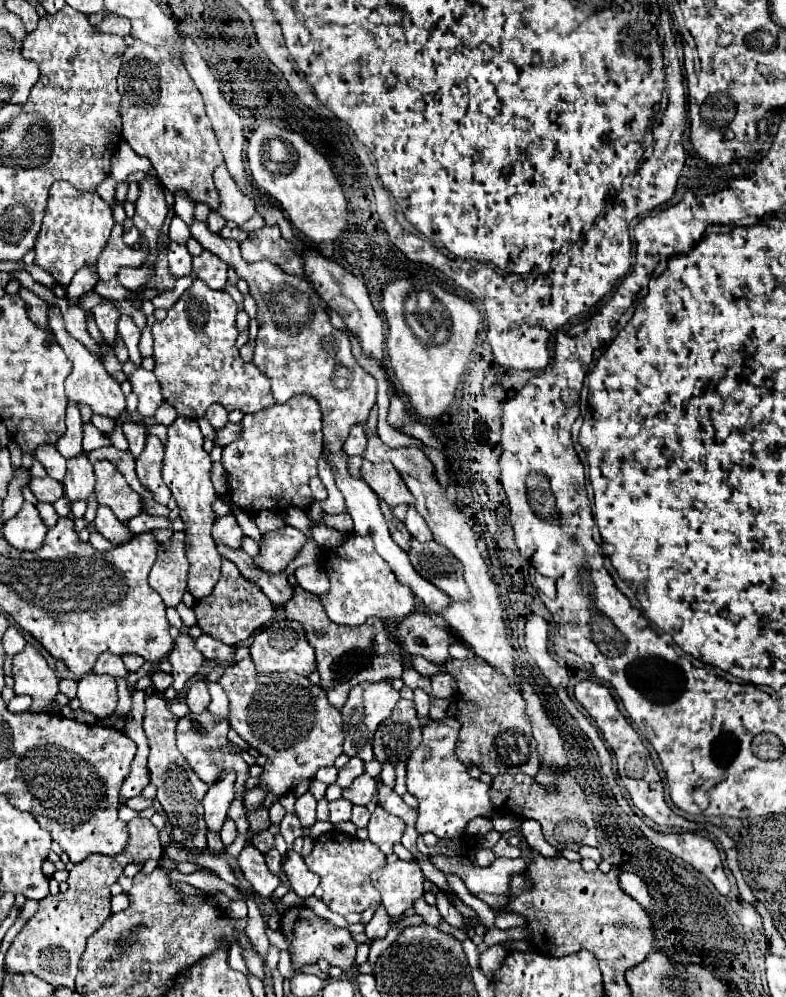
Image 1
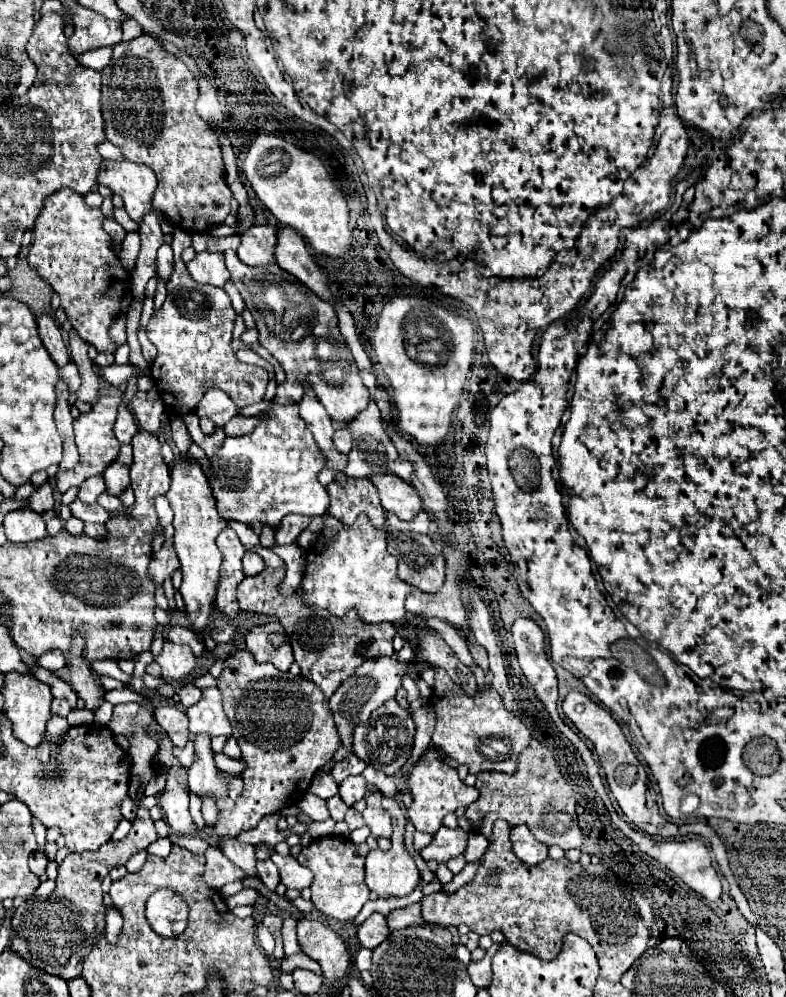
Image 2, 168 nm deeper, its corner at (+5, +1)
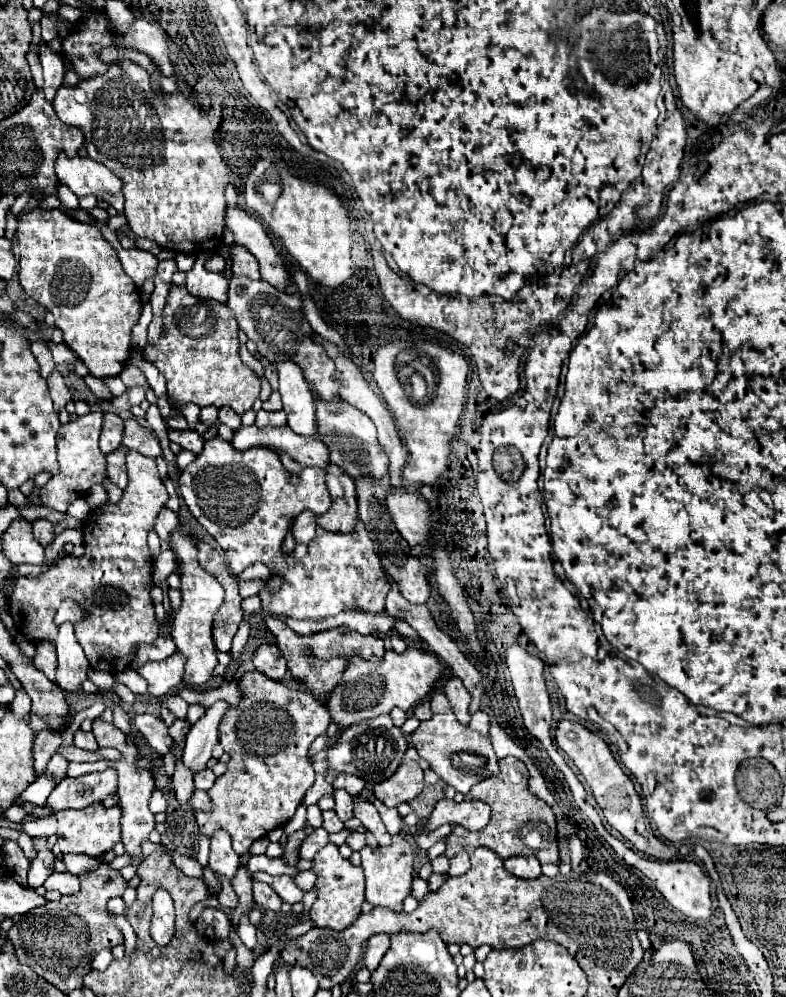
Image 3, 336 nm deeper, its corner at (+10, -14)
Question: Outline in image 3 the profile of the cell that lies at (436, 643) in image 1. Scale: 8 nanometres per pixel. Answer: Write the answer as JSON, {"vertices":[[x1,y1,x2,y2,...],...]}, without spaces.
{"vertices":[[452,676,450,680,446,680,446,684,444,684,444,694,448,696,448,700,450,700,452,708,454,708,456,720,458,720,460,724,466,724,466,726,468,726,468,722,470,722,470,712,468,712,470,694,468,694,468,690,464,688,462,680,456,678,456,676]]}

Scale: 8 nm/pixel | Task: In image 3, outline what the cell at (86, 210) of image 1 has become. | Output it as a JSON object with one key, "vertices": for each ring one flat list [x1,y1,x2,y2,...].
{"vertices":[[40,208,22,212,22,214,18,216,16,246,18,246,18,254,20,254,20,284,22,284,24,292,26,292,30,298,34,298,40,306,44,306,48,312,54,314,54,318,56,318,56,328,60,328,62,334,64,334,64,344,66,344,70,350,74,350,74,354,86,364,86,368,90,370,92,376,96,376,96,378,118,376,118,374,124,370,124,366,128,364,130,354,132,354,132,326,138,322,138,318,140,318,140,314,142,314,142,298,140,298,140,294,136,292,136,284,132,282,132,278,122,270,122,264,120,264,120,260,118,260,118,254,116,254,114,246,104,240,104,236,100,234,98,228,88,226,88,224,82,224,82,222,74,220,72,216,60,212,60,210,40,210]]}

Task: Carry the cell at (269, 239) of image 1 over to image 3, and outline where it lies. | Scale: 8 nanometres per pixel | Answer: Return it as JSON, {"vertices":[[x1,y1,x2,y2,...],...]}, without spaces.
{"vertices":[[242,246,230,248,230,270,234,276,248,276,250,280,260,280,256,258]]}

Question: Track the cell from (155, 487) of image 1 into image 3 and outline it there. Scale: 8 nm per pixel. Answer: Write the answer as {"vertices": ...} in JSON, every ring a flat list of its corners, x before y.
{"vertices":[[130,450,126,454,126,468,128,468,128,486,124,488,124,494,120,502,104,502,100,508,94,508,84,524,82,524,82,534,84,534,84,548,86,554,82,558,76,556,64,556,52,566,50,570,42,572,40,576,28,576,28,578,16,578,14,582,14,592,8,598,10,602,10,612,16,622,16,628,32,642,40,640,56,640,56,624,54,624,54,614,60,606,62,600,76,600,80,606,88,610,84,620,76,624,76,638,80,646,84,648,92,668,104,670,104,672,122,672,130,666,134,658,134,648,136,642,154,642,160,636,160,624,154,614,154,604,150,600,150,588,154,586,152,582,152,570,154,570,154,558,150,554,150,548,146,544,148,530,152,528,158,512,164,508,168,500,168,492,158,478,156,462,154,458,148,458,136,450]]}

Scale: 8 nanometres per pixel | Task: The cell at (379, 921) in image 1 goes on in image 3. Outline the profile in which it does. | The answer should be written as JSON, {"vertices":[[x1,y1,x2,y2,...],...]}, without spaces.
{"vertices":[[374,934,368,940,366,952,364,952,364,964,370,972,374,972,384,956,384,952,390,948,390,936,388,934]]}

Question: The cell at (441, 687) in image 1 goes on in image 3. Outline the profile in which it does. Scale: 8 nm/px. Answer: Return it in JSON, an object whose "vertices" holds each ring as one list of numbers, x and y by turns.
{"vertices":[[404,760,398,772,394,772,390,780,382,780,374,784,372,792,388,808,396,808,402,802,414,800,422,792,422,788,424,788,422,768,412,760]]}

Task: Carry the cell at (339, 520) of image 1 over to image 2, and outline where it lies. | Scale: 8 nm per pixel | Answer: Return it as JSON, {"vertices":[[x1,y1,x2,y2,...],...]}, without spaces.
{"vertices":[[347,479,345,485,331,483,327,485,327,493,331,497,329,513,343,521,353,523,359,513,369,515,371,523,377,529,385,529,387,525,387,511,381,507,379,495,375,485,369,479]]}

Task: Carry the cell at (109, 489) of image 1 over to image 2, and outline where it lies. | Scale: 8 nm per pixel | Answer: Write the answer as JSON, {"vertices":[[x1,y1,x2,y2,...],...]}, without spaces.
{"vertices":[[121,445,121,453,119,457,107,465,107,469,103,471,103,479,107,485,107,493,121,497,121,493,131,487,131,479,129,479,129,467,131,467,133,455,131,455,131,445]]}

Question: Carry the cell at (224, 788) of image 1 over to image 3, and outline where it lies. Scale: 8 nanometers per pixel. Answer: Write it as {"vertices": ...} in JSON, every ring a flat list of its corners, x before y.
{"vertices":[[214,702,210,708,206,708,204,716,190,728,182,758,194,774,204,770,206,762,212,758,212,748,218,744,218,724,222,722,222,716,226,716,226,710,226,702]]}

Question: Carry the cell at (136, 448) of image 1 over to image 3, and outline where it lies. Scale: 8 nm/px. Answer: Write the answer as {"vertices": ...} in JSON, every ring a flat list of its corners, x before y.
{"vertices":[[104,414,102,432,100,432,100,450,104,454,114,452,122,446,122,434,124,434,124,420,116,414]]}

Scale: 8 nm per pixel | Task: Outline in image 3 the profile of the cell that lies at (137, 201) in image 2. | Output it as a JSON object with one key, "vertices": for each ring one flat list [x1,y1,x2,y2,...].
{"vertices":[[64,152,58,154,56,160,56,176,64,182,76,196,86,194,100,194,100,192,120,192,122,180,114,176,106,166,90,160,88,156,66,156]]}

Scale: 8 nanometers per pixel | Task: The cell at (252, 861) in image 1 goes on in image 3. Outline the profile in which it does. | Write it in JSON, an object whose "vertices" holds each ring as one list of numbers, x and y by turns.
{"vertices":[[218,830,218,832,214,832,214,836,210,840,212,840,212,844,210,844,208,866,214,872,220,872,220,874,232,878,240,866,240,856,232,850,230,834]]}

